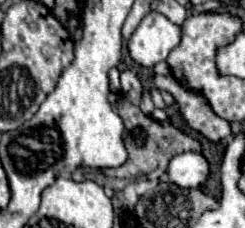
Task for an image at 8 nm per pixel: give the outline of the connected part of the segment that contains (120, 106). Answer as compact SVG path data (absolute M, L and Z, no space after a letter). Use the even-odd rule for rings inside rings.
M110 95L110 101L112 101L112 107L116 109L116 113L124 119L124 125L126 125L124 139L126 139L126 149L128 149L128 161L126 161L124 167L126 167L126 173L130 177L142 177L142 175L145 175L150 178L159 178L166 171L168 161L174 155L180 155L184 151L198 153L202 149L196 139L192 139L190 135L186 135L184 131L180 131L178 127L174 127L170 123L164 123L164 127L162 127L158 121L146 117L140 111L140 107L132 105L122 95ZM154 133L156 133L156 142L154 141Z

